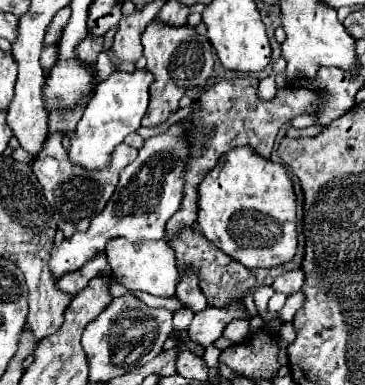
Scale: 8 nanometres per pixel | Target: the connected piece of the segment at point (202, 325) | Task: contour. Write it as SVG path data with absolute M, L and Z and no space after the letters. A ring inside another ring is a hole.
M232 303L230 307L206 307L204 311L194 313L190 323L190 339L206 347L222 337L226 325L236 319L250 319L246 315L244 303Z

